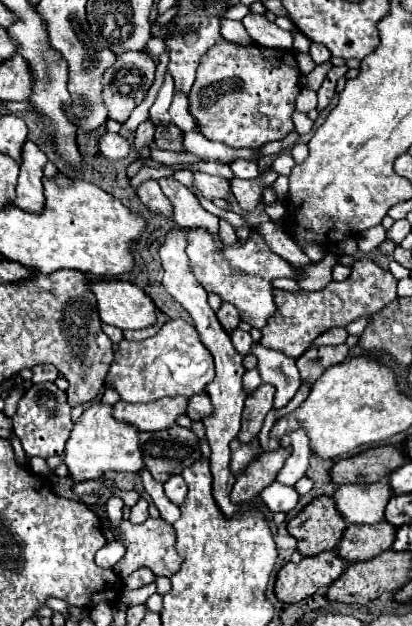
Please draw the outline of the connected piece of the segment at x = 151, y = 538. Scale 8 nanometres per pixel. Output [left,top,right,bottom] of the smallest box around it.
[112,518,182,578]

